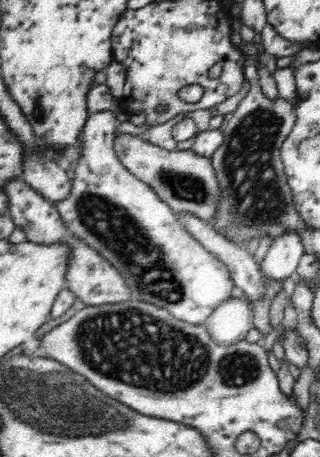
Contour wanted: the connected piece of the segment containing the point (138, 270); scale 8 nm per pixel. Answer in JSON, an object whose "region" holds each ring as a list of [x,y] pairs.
{"region":[[[102,110],[102,112],[95,112],[88,116],[82,132],[79,138],[80,152],[78,152],[78,158],[74,160],[75,166],[72,171],[73,177],[70,180],[70,192],[68,197],[57,203],[57,209],[64,221],[64,224],[68,227],[68,230],[76,237],[82,239],[88,246],[96,249],[112,266],[115,266],[120,274],[124,277],[126,284],[131,292],[131,298],[133,300],[144,301],[150,303],[158,308],[164,309],[166,312],[172,314],[172,317],[184,322],[190,323],[190,325],[202,325],[205,320],[212,314],[215,308],[218,308],[222,302],[228,300],[231,296],[235,295],[234,283],[230,279],[230,271],[228,267],[220,260],[216,255],[208,252],[202,244],[200,244],[189,233],[187,228],[180,217],[174,217],[174,210],[168,207],[152,190],[152,187],[148,187],[148,183],[143,183],[140,179],[136,178],[121,162],[118,158],[117,152],[114,148],[114,130],[119,124],[119,120],[114,112],[111,110]]]}

